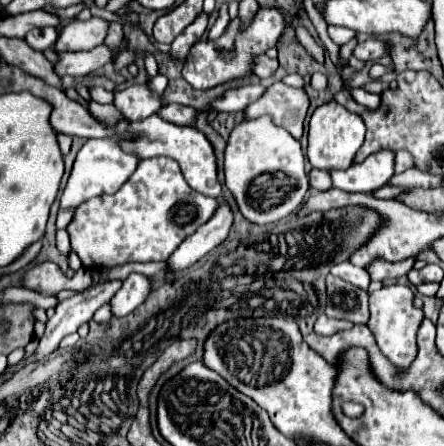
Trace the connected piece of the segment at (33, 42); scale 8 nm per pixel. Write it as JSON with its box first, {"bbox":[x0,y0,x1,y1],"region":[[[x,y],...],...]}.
{"bbox":[25,27,57,51],"region":[[[43,27],[43,29],[31,29],[31,33],[27,33],[25,41],[35,49],[35,51],[45,51],[51,49],[57,41],[57,31],[55,27]]]}

